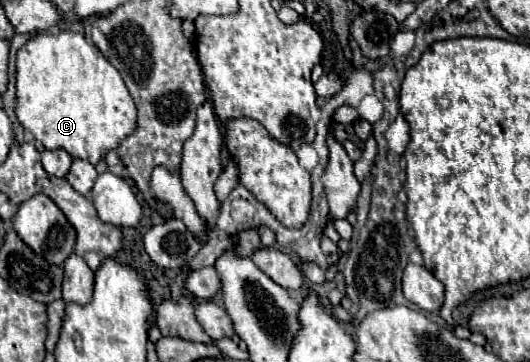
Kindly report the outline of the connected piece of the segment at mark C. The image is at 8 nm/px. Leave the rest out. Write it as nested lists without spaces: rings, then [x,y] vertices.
[[[71,30],[57,34],[41,32],[17,52],[17,118],[45,150],[63,148],[71,158],[89,158],[91,164],[97,164],[105,152],[117,148],[125,136],[133,134],[137,128],[137,106],[121,74],[105,60],[95,44],[85,40],[85,36]]]

